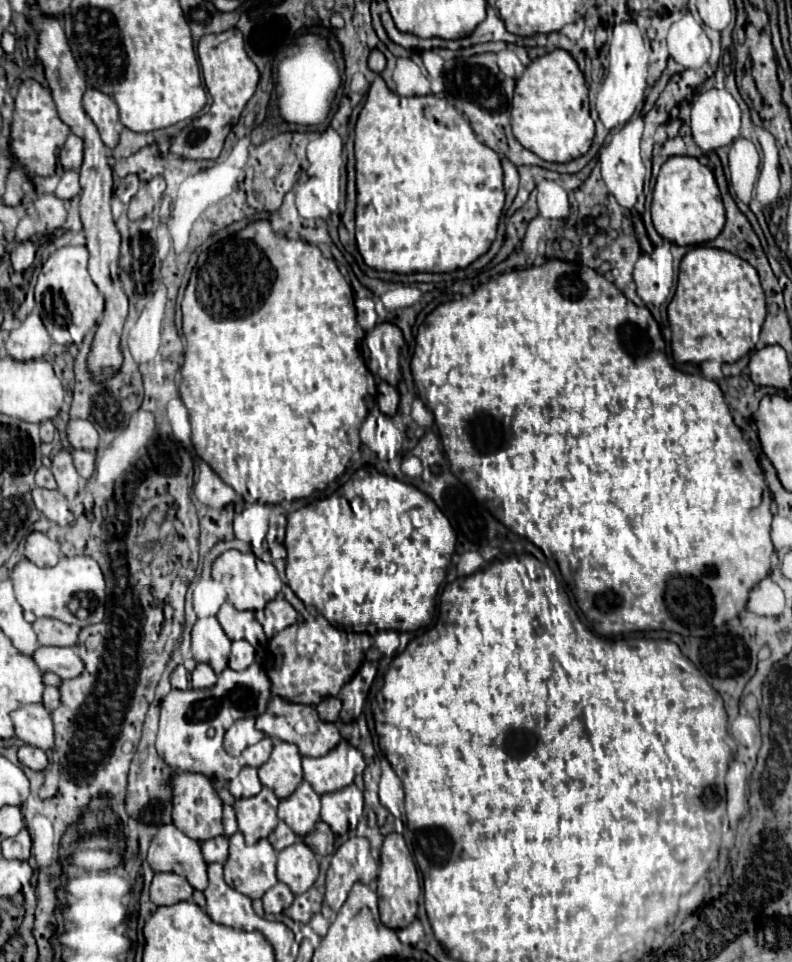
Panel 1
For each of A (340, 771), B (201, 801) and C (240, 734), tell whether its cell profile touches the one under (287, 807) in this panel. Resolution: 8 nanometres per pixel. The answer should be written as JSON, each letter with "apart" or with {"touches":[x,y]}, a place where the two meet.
{"A":{"touches":[312,787]},"B":"apart","C":"apart"}

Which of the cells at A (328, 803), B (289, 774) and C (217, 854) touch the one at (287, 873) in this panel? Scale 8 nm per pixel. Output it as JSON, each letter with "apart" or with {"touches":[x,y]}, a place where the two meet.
{"A":"apart","B":"apart","C":"apart"}

